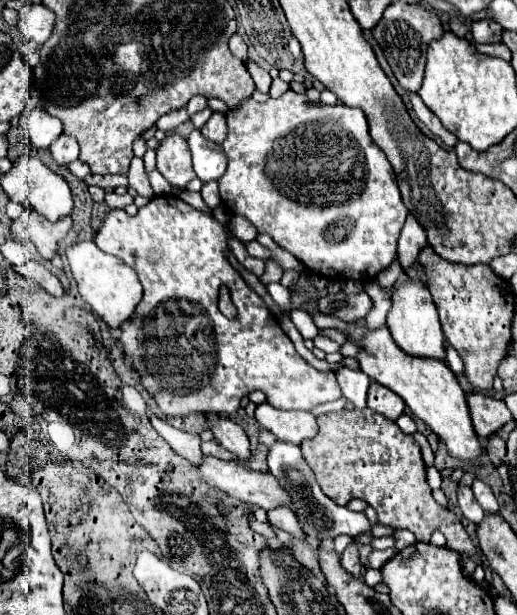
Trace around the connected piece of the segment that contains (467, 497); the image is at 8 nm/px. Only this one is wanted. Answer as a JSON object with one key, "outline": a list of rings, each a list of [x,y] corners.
{"outline":[[[458,484],[458,504],[462,514],[472,522],[472,524],[480,524],[484,518],[484,510],[480,508],[480,504],[476,502],[470,486],[462,486]]]}

